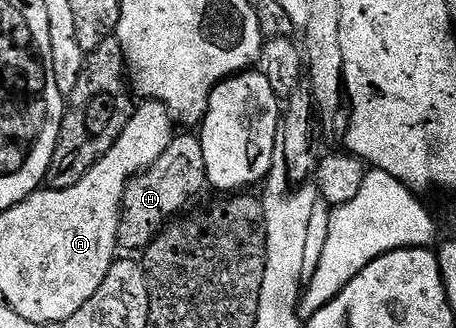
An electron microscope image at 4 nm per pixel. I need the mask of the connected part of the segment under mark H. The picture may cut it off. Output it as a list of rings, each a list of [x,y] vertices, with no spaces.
[[[178,134],[171,141],[167,153],[163,153],[163,157],[155,161],[155,165],[151,165],[140,175],[134,175],[125,186],[117,234],[118,244],[124,250],[126,247],[129,250],[126,252],[129,253],[137,253],[148,247],[152,239],[157,237],[158,231],[174,217],[180,216],[190,206],[188,203],[201,190],[206,190],[206,187],[203,145],[200,138],[196,134]]]

